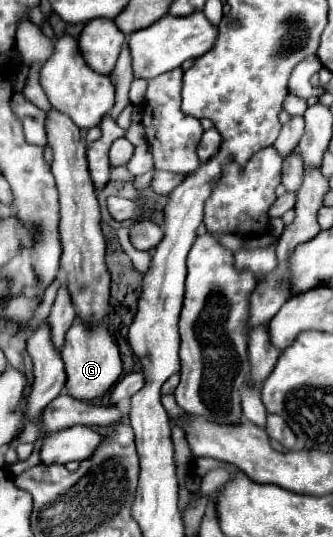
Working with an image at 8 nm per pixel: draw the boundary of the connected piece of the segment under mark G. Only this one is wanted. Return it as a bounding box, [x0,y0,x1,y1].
[62,320,122,400]

